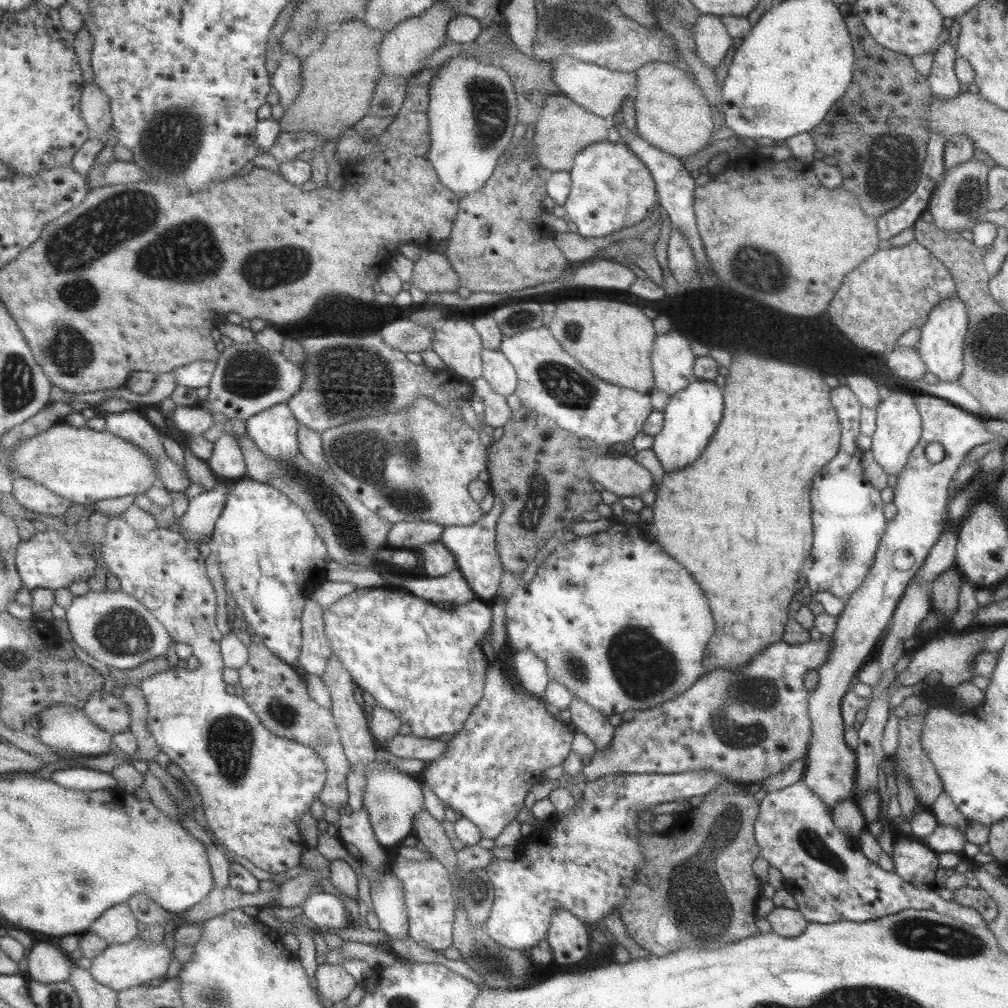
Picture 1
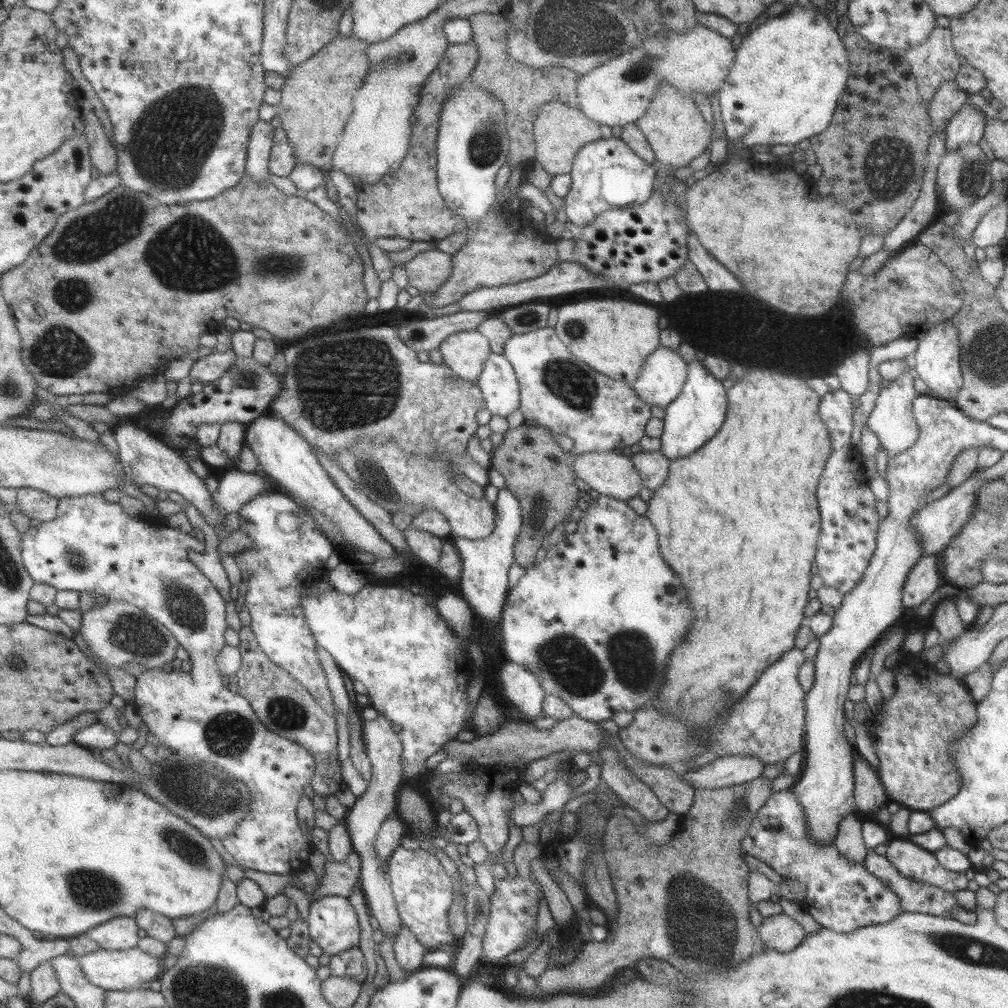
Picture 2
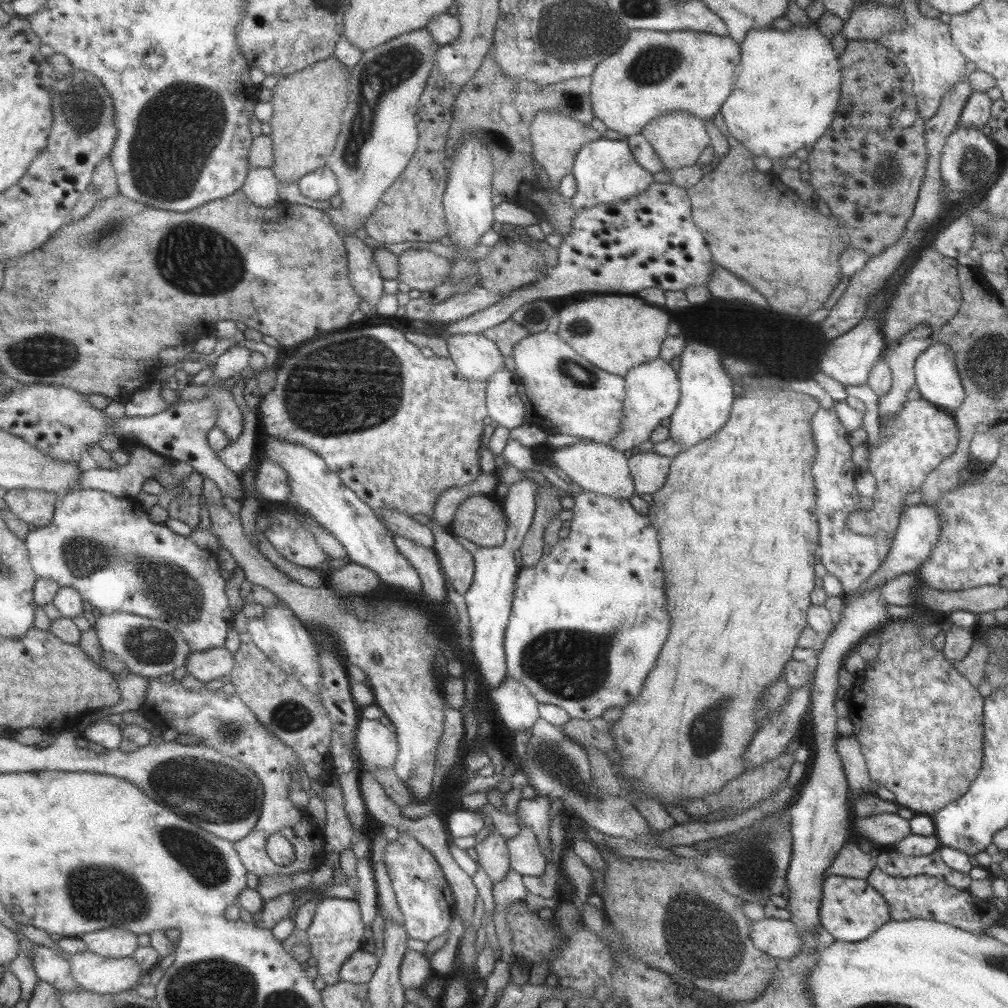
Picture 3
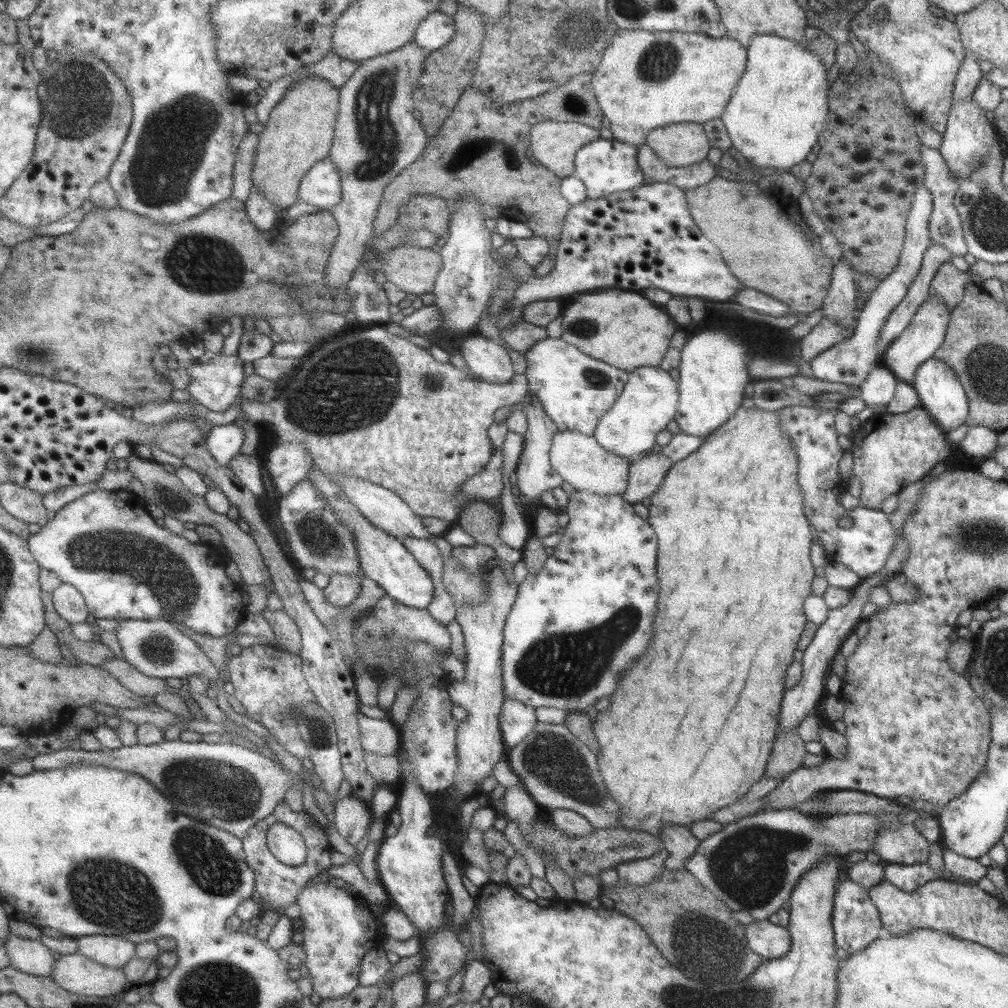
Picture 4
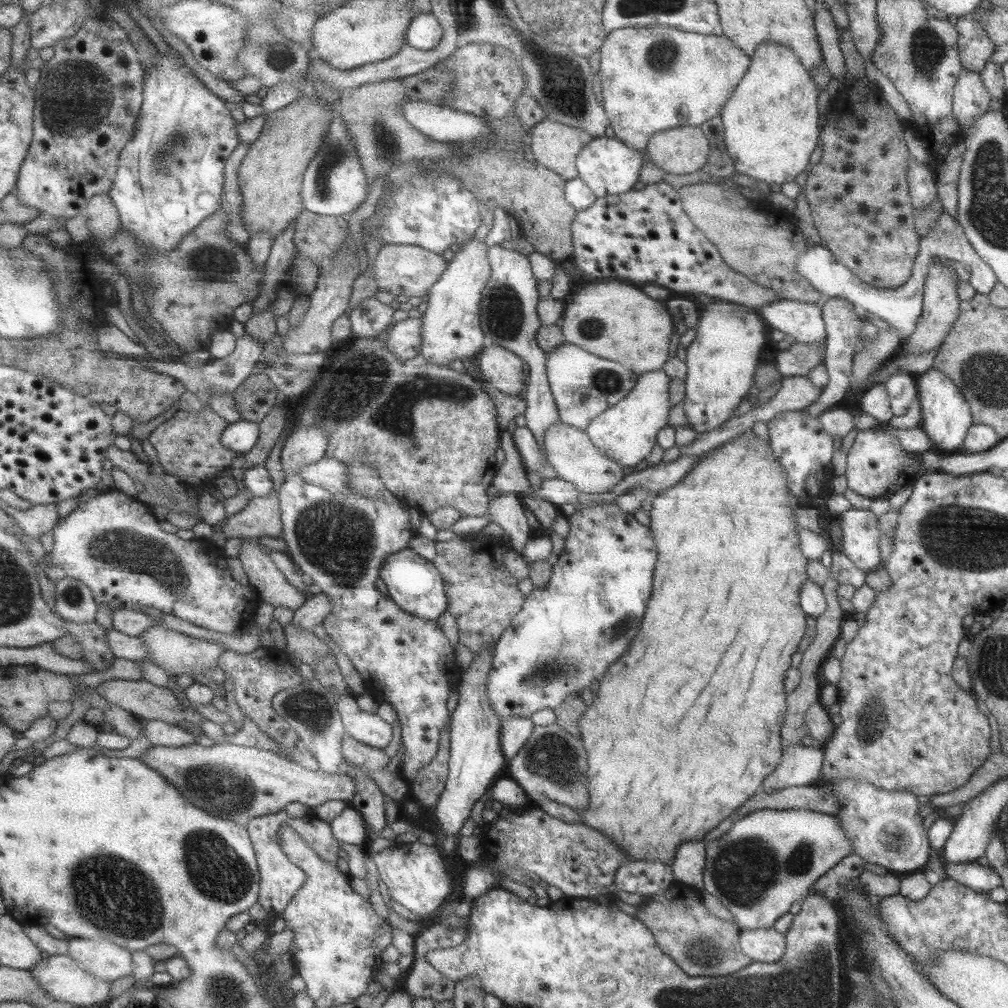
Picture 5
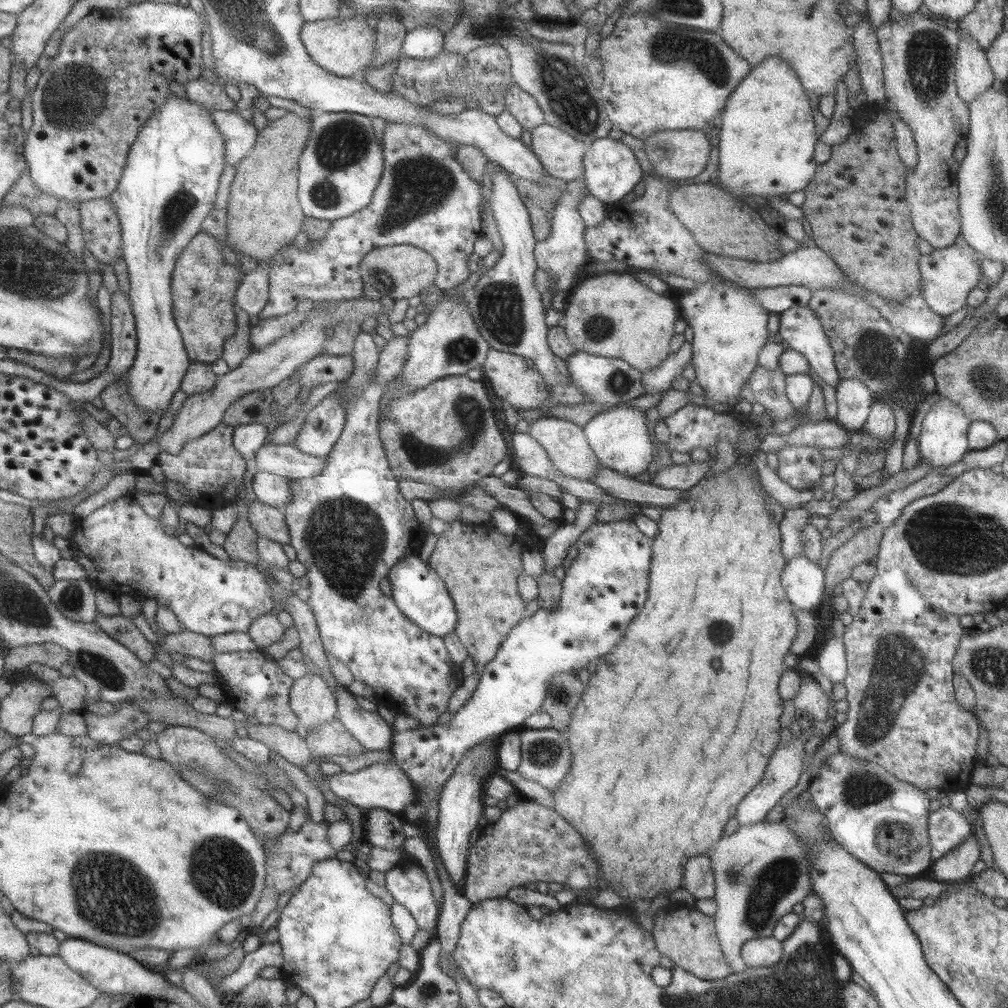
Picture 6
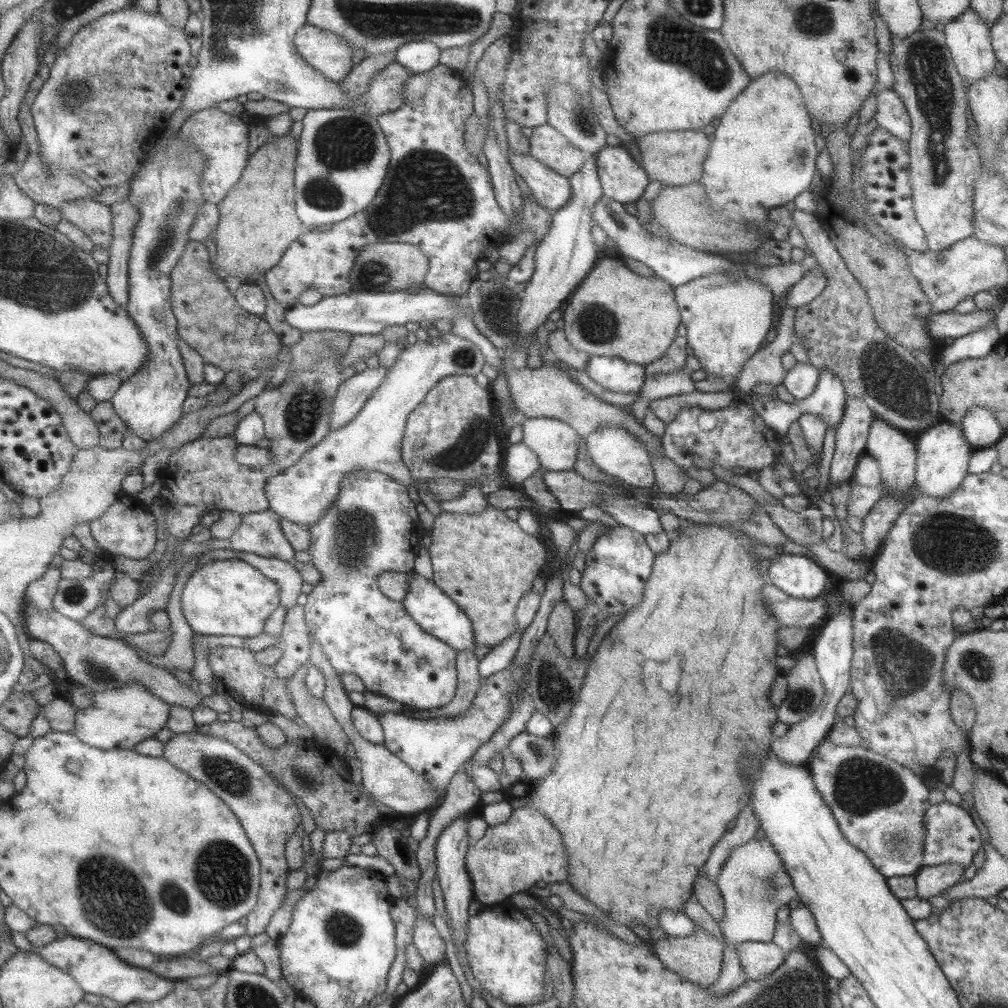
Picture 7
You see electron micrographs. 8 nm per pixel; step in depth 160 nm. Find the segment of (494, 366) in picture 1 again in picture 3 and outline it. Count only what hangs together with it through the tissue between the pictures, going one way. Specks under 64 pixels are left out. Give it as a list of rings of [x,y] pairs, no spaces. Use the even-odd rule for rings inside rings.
[[[505,365],[486,381],[486,413],[498,425],[511,429],[523,424],[524,404],[516,391],[514,374]]]

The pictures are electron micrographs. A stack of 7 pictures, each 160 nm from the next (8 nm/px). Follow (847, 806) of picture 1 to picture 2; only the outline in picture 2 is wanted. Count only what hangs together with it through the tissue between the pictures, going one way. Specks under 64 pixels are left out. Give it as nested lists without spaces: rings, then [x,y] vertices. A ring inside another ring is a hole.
[[[856,811],[849,813],[839,821],[837,836],[832,844],[846,858],[862,864],[868,849],[863,845],[861,825],[864,817]]]

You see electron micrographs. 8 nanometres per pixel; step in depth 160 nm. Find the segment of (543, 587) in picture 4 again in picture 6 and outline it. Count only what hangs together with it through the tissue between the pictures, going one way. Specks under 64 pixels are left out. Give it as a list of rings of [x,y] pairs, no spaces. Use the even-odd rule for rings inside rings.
[[[632,520],[593,521],[593,524],[581,532],[574,543],[577,555],[569,567],[564,570],[564,577],[560,580],[559,600],[556,605],[550,611],[538,606],[531,616],[521,617],[515,626],[508,630],[505,638],[499,643],[495,656],[483,667],[475,691],[453,714],[449,722],[443,725],[431,725],[425,729],[410,729],[401,733],[392,730],[390,745],[392,760],[413,783],[424,788],[424,793],[428,798],[424,812],[425,818],[429,822],[427,834],[425,834],[427,841],[425,842],[433,855],[443,899],[434,930],[435,934],[440,937],[441,954],[449,958],[456,945],[454,939],[459,936],[461,923],[472,903],[457,891],[458,888],[454,886],[454,882],[451,882],[436,850],[435,828],[437,828],[438,796],[442,784],[453,774],[457,762],[461,760],[461,756],[467,752],[466,750],[481,740],[497,738],[510,730],[521,728],[527,717],[540,710],[541,703],[545,699],[548,682],[554,674],[572,672],[577,675],[577,672],[581,668],[586,668],[589,662],[600,662],[602,656],[611,652],[622,639],[628,622],[635,618],[646,601],[652,544],[651,539],[639,530]]]

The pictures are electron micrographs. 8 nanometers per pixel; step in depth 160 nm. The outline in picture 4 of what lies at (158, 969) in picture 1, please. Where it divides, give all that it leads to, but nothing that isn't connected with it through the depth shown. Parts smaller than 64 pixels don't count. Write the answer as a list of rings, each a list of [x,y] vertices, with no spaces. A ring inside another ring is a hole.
[[[81,953],[62,955],[53,980],[71,992],[85,996],[121,995],[130,986],[123,968],[104,965]]]

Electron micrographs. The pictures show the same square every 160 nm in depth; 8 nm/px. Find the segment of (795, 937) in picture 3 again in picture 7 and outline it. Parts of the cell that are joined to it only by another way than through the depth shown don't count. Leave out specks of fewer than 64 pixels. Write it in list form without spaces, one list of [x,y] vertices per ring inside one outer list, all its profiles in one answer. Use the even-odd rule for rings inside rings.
[[[747,941],[736,946],[736,953],[745,978],[755,980],[771,974],[783,962],[787,952],[772,941]]]

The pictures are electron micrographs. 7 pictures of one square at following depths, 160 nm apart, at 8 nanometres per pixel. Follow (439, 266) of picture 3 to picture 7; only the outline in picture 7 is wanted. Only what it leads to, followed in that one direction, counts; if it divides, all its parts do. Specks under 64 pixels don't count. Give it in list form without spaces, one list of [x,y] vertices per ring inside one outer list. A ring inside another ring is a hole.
[[[381,242],[366,245],[355,257],[355,263],[347,274],[352,291],[398,292],[417,289],[423,283],[429,268],[427,258],[419,248],[405,243]]]

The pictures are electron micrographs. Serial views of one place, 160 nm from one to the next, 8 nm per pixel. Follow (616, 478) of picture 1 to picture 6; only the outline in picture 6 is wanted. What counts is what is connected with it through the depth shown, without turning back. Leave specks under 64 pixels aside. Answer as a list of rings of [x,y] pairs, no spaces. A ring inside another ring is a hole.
[[[541,416],[534,422],[529,422],[528,433],[541,445],[551,464],[561,474],[589,481],[600,470],[601,464],[599,459],[595,456],[595,453],[586,441],[582,426],[556,417]]]

